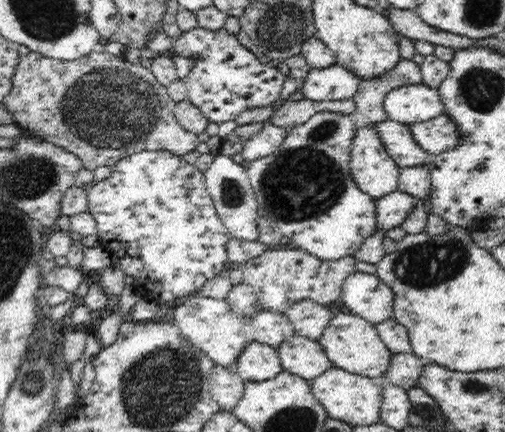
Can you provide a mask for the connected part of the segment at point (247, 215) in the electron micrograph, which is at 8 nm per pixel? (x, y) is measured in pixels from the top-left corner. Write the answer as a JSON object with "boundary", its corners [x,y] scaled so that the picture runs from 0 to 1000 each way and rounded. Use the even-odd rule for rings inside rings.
{"boundary":[[[430,352],[420,380],[404,400],[408,435],[422,458],[432,500],[453,542],[469,553],[509,556],[507,509],[513,505],[513,468],[493,419],[487,382],[467,377],[459,363]]]}

